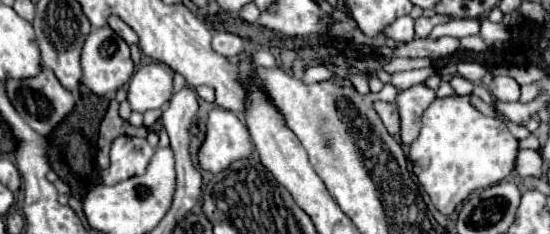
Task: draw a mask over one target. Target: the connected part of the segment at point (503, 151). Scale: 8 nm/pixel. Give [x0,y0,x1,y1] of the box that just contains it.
[409,96,517,214]

